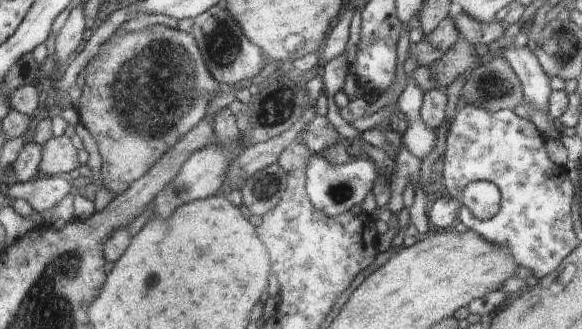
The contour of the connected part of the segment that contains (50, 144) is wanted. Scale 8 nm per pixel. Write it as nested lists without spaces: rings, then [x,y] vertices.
[[[53,136],[41,145],[42,155],[39,171],[43,176],[68,175],[73,169],[79,168],[77,149],[71,138]]]

